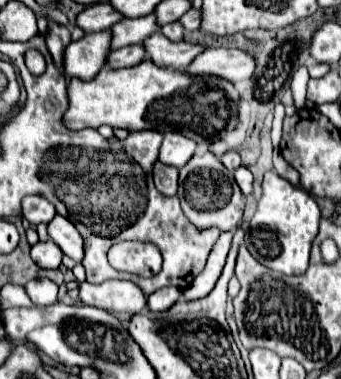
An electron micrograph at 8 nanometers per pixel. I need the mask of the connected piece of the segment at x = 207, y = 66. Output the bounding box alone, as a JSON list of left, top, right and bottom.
[184,49,254,83]

